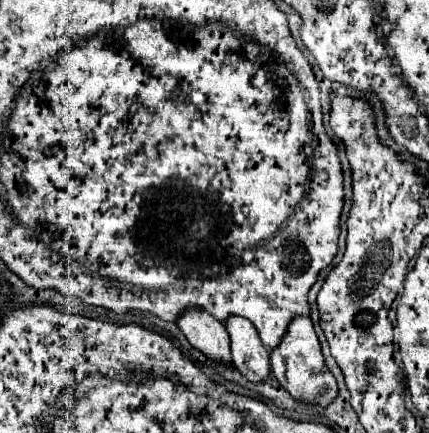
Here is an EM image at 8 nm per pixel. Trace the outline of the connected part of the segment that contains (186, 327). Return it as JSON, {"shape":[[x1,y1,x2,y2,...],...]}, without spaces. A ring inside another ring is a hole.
{"shape":[[192,308,186,310,176,324,196,350,200,350,204,356,208,356,214,362,232,366,230,336,222,322,214,320,208,312]]}

